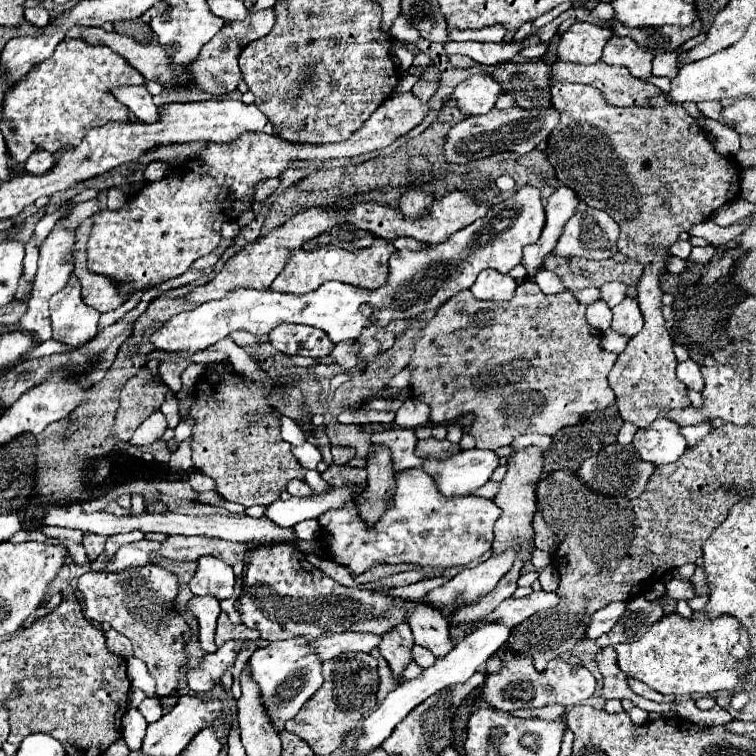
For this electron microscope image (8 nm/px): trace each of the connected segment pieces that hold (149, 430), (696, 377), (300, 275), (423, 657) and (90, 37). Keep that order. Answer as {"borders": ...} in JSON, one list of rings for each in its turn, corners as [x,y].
{"borders":[[[[153,411],[139,427],[137,431],[133,433],[131,437],[131,443],[133,445],[149,445],[149,443],[155,443],[157,439],[163,437],[167,429],[167,421],[165,421],[165,415],[161,411]]],[[[687,359],[687,361],[681,361],[677,363],[677,377],[691,389],[695,391],[701,391],[703,389],[703,377],[701,377],[701,371],[699,371],[699,365],[693,361],[693,359]]],[[[375,237],[373,243],[367,249],[359,249],[357,253],[335,247],[335,245],[325,245],[325,247],[317,247],[311,251],[305,249],[295,249],[291,253],[291,257],[287,259],[283,271],[277,275],[277,279],[273,281],[273,289],[275,291],[283,291],[283,293],[309,293],[313,289],[317,289],[319,285],[323,285],[325,281],[341,281],[341,283],[351,283],[357,287],[367,287],[367,289],[379,289],[387,283],[389,277],[389,269],[387,269],[387,261],[389,257],[395,253],[395,247],[391,241]]],[[[413,643],[411,647],[411,653],[413,653],[413,659],[415,663],[419,663],[421,667],[431,667],[435,663],[435,655],[427,649],[427,647],[421,647],[417,643]]],[[[83,25],[71,27],[67,31],[67,39],[77,39],[77,37],[83,37],[87,43],[107,45],[109,49],[113,49],[115,53],[125,57],[125,61],[131,67],[135,67],[147,81],[161,79],[163,87],[175,85],[175,79],[169,73],[169,57],[165,55],[161,45],[153,45],[153,43],[143,45],[127,35],[119,35],[115,31],[105,31],[101,27],[83,27]]]]}

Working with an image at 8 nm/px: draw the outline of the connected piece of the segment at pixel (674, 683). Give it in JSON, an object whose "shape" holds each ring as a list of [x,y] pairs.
{"shape":[[[671,613],[665,615],[661,621],[657,621],[639,641],[633,643],[619,643],[615,645],[617,651],[617,661],[619,667],[623,669],[625,675],[635,677],[643,683],[647,683],[651,689],[663,693],[663,695],[691,695],[691,693],[713,693],[719,689],[737,689],[741,687],[749,675],[753,675],[755,671],[749,669],[745,665],[745,657],[751,659],[751,637],[747,633],[747,629],[743,629],[743,625],[739,625],[739,621],[735,621],[735,617],[731,615],[723,615],[717,619],[709,619],[709,617],[691,617],[689,621],[685,617],[681,617],[679,613]]]}

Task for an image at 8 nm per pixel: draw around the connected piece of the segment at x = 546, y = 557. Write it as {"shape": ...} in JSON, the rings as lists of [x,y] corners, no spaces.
{"shape":[[[535,549],[533,557],[531,557],[531,563],[533,563],[533,567],[535,567],[537,571],[543,571],[543,569],[551,563],[551,555],[545,553],[545,551],[541,551],[541,549]]]}

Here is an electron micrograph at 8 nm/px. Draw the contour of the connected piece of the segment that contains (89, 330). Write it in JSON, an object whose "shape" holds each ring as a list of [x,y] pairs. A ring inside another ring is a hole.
{"shape":[[[71,273],[67,285],[51,297],[51,323],[53,323],[53,339],[79,347],[91,341],[97,335],[99,311],[83,305],[79,279]]]}

